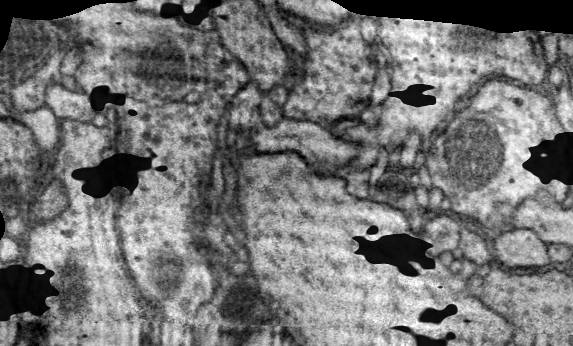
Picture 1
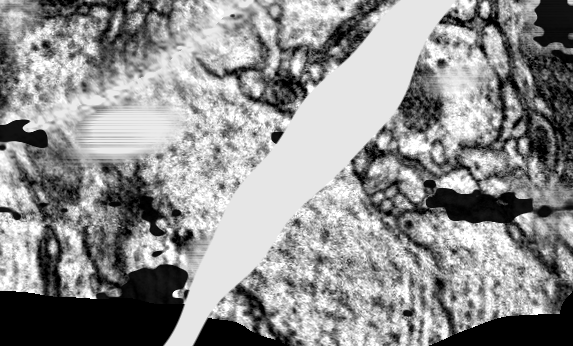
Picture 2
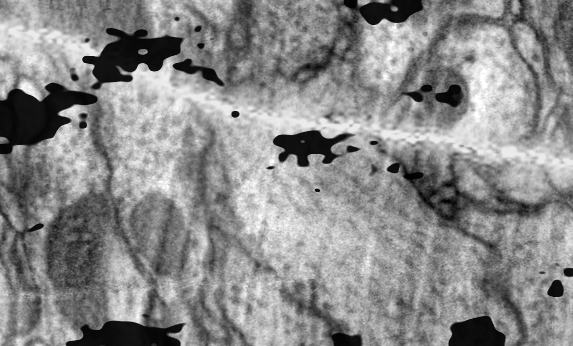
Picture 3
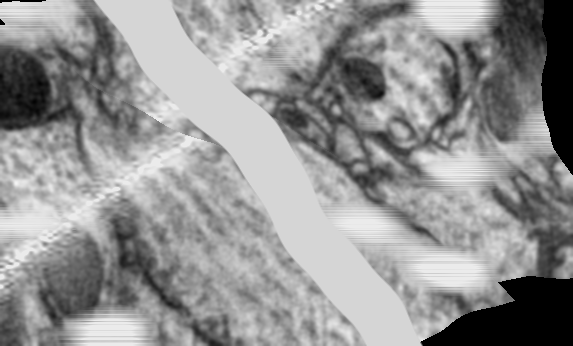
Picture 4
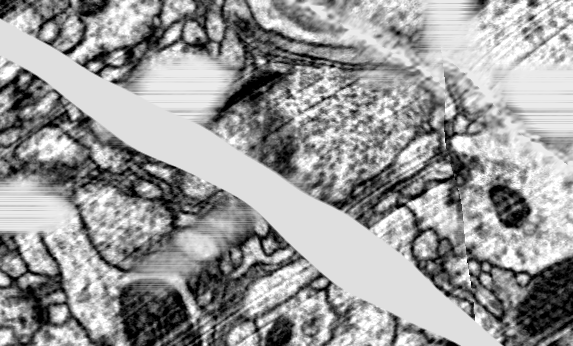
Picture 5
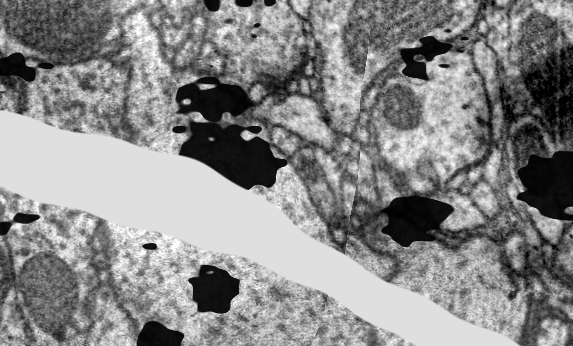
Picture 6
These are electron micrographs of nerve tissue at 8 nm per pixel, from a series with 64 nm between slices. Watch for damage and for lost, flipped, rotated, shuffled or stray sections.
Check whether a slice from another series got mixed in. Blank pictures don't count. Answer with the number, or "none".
5

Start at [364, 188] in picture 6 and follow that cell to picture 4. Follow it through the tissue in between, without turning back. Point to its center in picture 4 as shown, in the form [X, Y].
[347, 140]

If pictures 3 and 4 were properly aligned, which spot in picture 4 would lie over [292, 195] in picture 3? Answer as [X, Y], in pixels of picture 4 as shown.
[203, 229]

